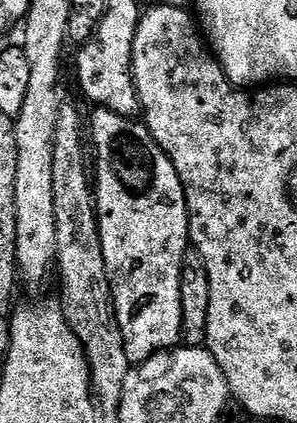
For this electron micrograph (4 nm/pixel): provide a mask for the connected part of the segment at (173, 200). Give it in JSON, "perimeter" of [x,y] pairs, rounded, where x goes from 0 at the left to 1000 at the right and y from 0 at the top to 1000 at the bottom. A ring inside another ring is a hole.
{"perimeter":[[[340,255],[313,262],[320,270],[296,279],[296,336],[316,343],[310,355],[310,447],[316,452],[316,492],[330,499],[330,546],[337,577],[350,596],[350,624],[364,643],[370,686],[384,693],[384,742],[404,766],[404,785],[418,794],[418,832],[444,861],[495,856],[515,837],[542,837],[552,827],[582,827],[613,809],[613,749],[606,747],[606,671],[613,669],[613,634],[623,622],[640,579],[640,515],[630,511],[626,456],[613,442],[606,416],[579,388],[572,371],[532,348],[505,307],[475,286],[421,279],[374,260]]]}

